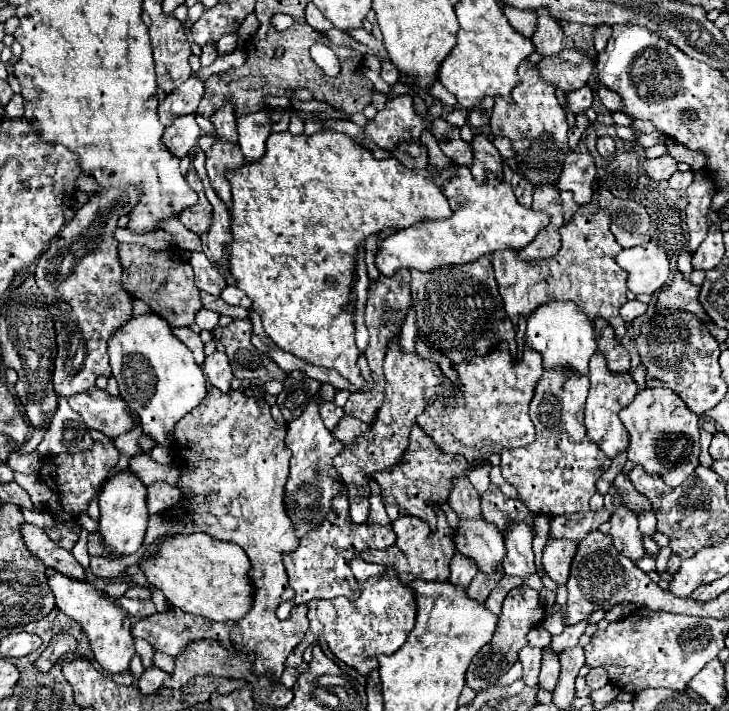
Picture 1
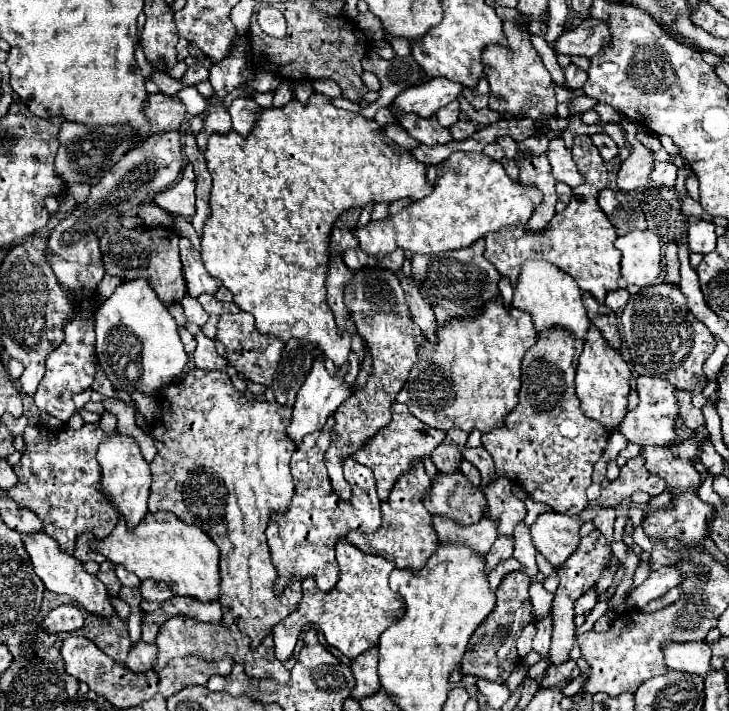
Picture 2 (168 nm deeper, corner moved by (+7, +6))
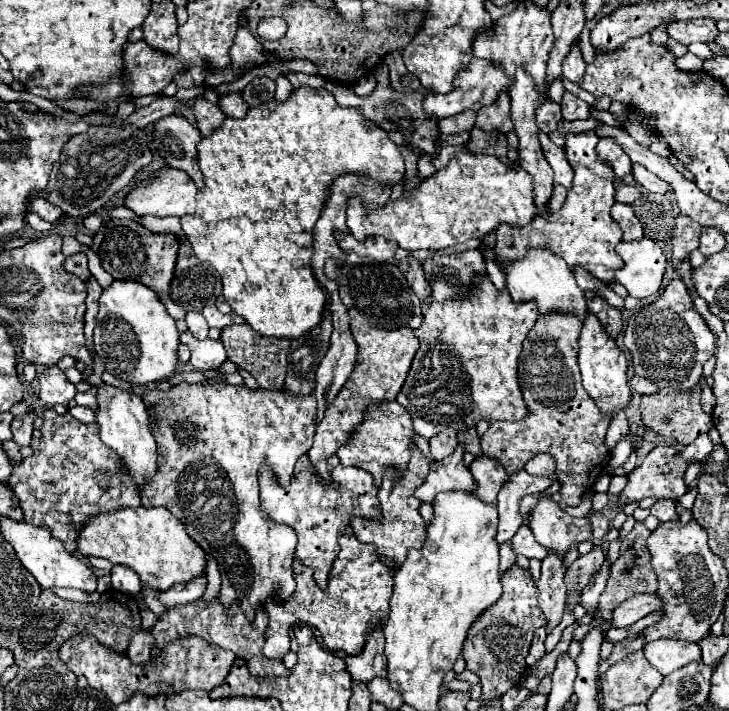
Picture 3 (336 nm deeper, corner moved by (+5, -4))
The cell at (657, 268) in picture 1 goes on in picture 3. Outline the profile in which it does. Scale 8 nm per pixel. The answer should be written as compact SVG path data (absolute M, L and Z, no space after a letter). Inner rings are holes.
M644 237L630 243L620 241L616 253L624 261L624 265L616 269L616 281L626 287L630 297L644 299L660 291L666 271L666 255L652 239Z

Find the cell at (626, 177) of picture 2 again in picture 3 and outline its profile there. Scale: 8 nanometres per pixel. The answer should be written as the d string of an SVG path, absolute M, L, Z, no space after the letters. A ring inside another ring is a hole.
M622 185L618 191L616 191L616 203L626 203L626 205L632 205L636 199L640 199L640 187L638 185Z

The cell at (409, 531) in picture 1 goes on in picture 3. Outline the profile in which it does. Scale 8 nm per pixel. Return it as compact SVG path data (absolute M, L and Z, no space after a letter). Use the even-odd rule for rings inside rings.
M412 445L410 451L412 451L412 459L406 465L406 471L386 471L384 473L382 487L380 487L380 493L378 493L382 521L360 519L358 515L352 517L354 533L358 533L356 537L360 541L364 541L364 543L374 543L376 545L376 553L394 559L396 561L396 567L400 567L404 563L404 559L406 559L406 555L408 555L408 551L412 547L414 549L416 547L422 547L424 535L426 535L424 533L426 523L424 523L424 519L418 513L420 501L414 497L414 491L416 491L416 487L420 487L422 479L426 477L428 467L430 467L430 461L426 459L426 455L416 445Z

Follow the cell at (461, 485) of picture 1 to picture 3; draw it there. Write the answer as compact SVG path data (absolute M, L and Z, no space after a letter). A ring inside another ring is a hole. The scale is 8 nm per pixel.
M442 431L440 435L434 435L430 439L430 453L436 461L448 457L458 445L458 439L456 439L456 431Z

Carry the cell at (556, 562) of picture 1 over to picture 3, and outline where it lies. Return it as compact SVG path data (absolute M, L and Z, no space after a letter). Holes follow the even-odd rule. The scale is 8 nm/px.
M542 495L530 509L530 529L538 543L566 555L572 543L582 543L592 537L592 527L586 517L570 517L550 495Z

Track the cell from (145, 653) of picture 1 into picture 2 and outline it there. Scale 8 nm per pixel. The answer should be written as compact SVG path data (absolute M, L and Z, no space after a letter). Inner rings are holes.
M110 596L110 599L114 609L116 609L116 613L118 613L118 617L120 617L122 621L126 621L126 619L130 617L130 605L118 596Z

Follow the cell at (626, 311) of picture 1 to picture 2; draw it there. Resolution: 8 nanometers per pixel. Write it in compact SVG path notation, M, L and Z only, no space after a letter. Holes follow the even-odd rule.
M618 289L618 291L612 291L606 295L606 305L612 309L612 311L618 311L620 307L626 305L626 301L630 299L630 293L626 289Z

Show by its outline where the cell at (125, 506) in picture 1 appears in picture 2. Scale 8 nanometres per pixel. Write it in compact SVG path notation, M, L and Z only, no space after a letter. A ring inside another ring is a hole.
M122 433L106 437L98 449L96 459L102 469L102 479L100 479L102 493L108 495L108 503L118 511L120 517L124 517L128 529L134 529L148 513L146 501L148 501L148 489L152 483L148 463L144 461L136 441L128 435L122 435Z

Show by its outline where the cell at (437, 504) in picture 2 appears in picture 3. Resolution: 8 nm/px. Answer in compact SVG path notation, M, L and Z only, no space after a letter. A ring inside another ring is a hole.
M458 445L456 451L452 455L448 455L448 459L432 461L424 483L414 491L414 495L420 501L432 503L436 493L440 493L440 491L454 491L454 489L474 491L476 483L468 471L468 467L462 463L462 457L464 457L464 445Z

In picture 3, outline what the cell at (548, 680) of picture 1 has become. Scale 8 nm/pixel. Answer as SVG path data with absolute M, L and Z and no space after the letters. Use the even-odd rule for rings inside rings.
M552 551L542 561L542 573L538 579L538 605L544 611L544 617L548 619L546 629L556 627L560 623L564 605L566 605L566 585L564 585L564 557L552 555Z

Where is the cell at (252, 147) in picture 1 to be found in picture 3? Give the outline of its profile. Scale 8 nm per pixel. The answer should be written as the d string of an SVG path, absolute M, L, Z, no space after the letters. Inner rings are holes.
M240 93L220 95L220 107L232 119L242 119L246 115L246 111L248 111L248 103L242 99Z

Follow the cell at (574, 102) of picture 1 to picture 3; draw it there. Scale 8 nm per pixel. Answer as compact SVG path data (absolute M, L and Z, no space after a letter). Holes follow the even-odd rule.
M574 43L570 53L566 55L566 59L562 61L562 75L568 77L570 81L578 83L582 79L582 75L584 75L584 69L586 69L586 63L582 59L582 53L580 53L578 45Z

